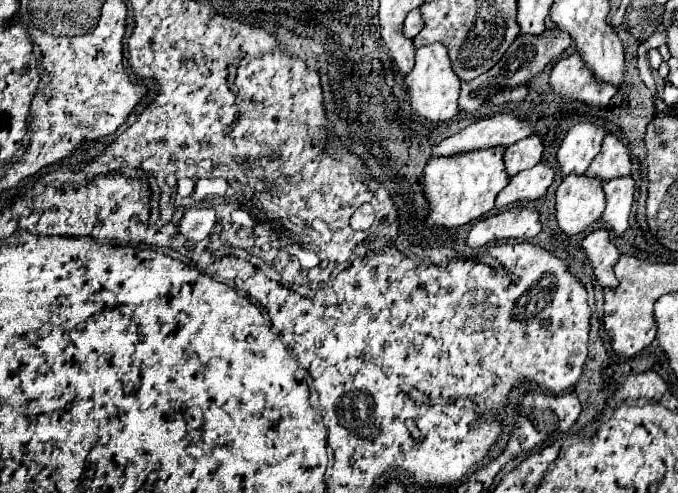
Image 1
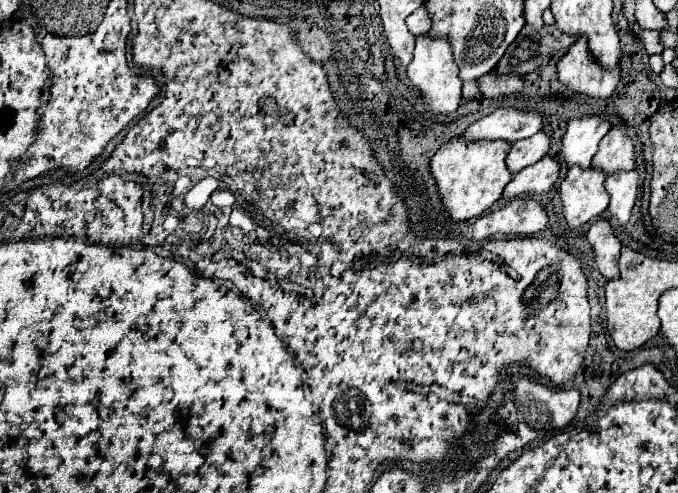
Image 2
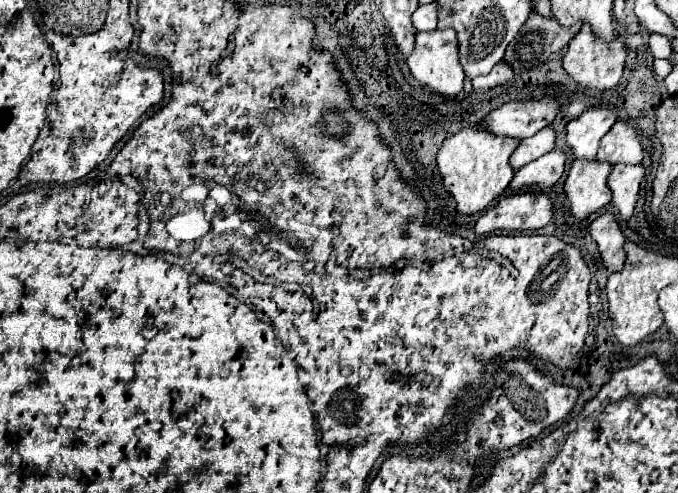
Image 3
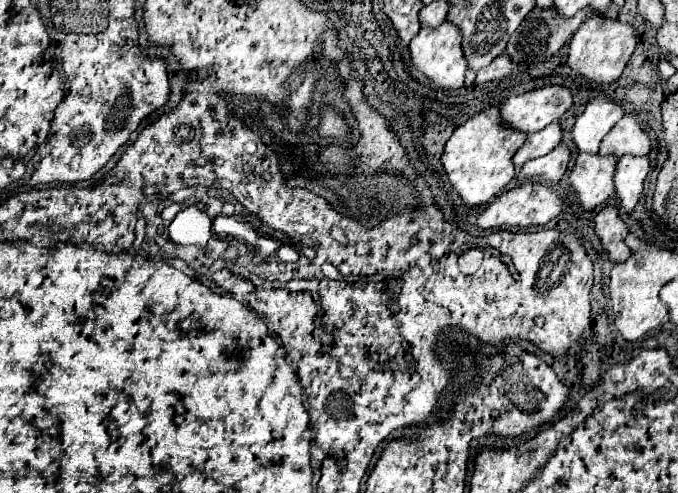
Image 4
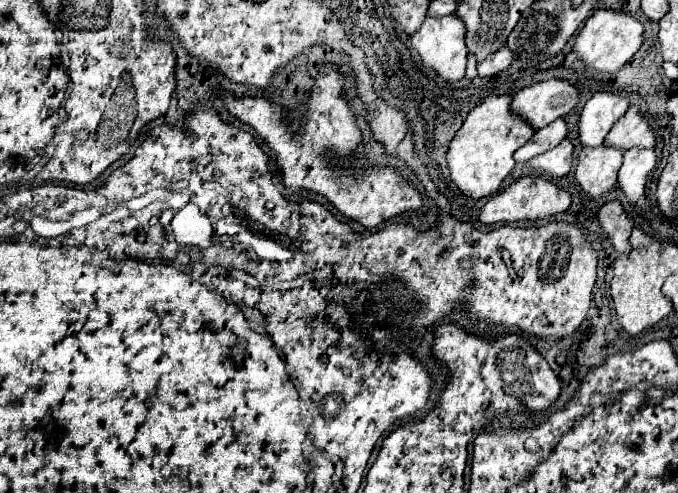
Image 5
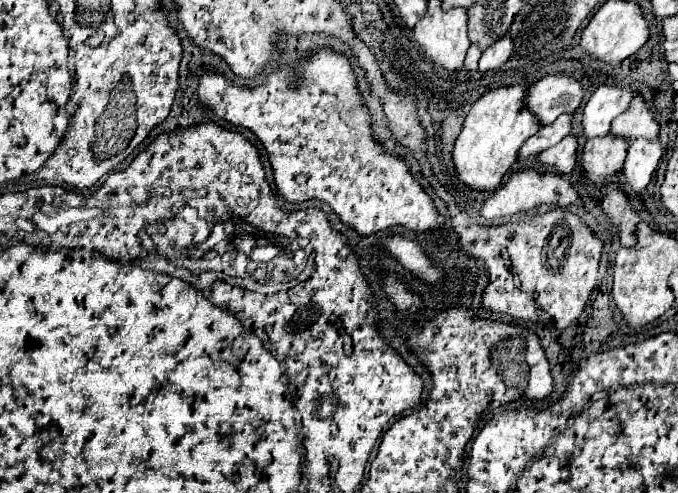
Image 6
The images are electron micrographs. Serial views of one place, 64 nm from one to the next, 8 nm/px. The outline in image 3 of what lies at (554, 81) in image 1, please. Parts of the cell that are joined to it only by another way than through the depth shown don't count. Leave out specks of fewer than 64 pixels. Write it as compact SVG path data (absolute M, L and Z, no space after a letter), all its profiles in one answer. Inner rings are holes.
M584 24L582 30L578 32L578 36L568 44L568 52L562 60L562 68L576 84L580 84L584 88L610 90L618 84L618 80L622 76L624 58L626 58L626 50L624 50L624 42L620 38L616 38L612 44L606 44L602 40L596 40L592 30Z

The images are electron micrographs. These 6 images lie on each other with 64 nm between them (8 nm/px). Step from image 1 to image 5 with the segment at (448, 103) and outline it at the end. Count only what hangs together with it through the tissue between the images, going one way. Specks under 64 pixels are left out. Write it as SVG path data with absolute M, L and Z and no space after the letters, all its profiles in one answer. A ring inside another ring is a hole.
M444 16L444 18L426 18L422 28L412 34L412 44L416 48L416 52L420 54L420 62L428 68L434 68L434 72L448 80L448 82L458 82L464 78L464 70L466 70L466 44L464 44L464 24L462 20L458 20L456 16Z

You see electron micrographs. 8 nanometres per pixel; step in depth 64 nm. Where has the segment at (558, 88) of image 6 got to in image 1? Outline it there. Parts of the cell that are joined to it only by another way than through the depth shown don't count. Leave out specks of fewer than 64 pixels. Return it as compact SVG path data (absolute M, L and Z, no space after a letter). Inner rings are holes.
M496 114L442 140L434 148L432 158L456 156L460 152L474 152L478 148L496 148L496 146L506 148L530 134L532 134L532 126L518 120L514 114Z

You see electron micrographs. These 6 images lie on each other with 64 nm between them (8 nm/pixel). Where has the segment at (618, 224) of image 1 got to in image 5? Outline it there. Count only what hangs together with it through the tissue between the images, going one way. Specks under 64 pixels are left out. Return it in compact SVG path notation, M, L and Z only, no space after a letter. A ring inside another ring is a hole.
M626 150L624 162L618 172L618 188L628 198L628 204L634 206L636 200L644 194L644 184L656 166L654 150Z

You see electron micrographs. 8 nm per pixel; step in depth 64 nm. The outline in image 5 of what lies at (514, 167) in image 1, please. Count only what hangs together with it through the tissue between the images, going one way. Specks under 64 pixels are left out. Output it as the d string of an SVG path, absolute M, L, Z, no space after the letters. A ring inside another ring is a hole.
M558 118L552 124L548 124L546 128L536 130L534 136L514 154L514 160L516 162L528 162L530 158L552 150L564 138L566 138L566 122L564 122L564 118Z

